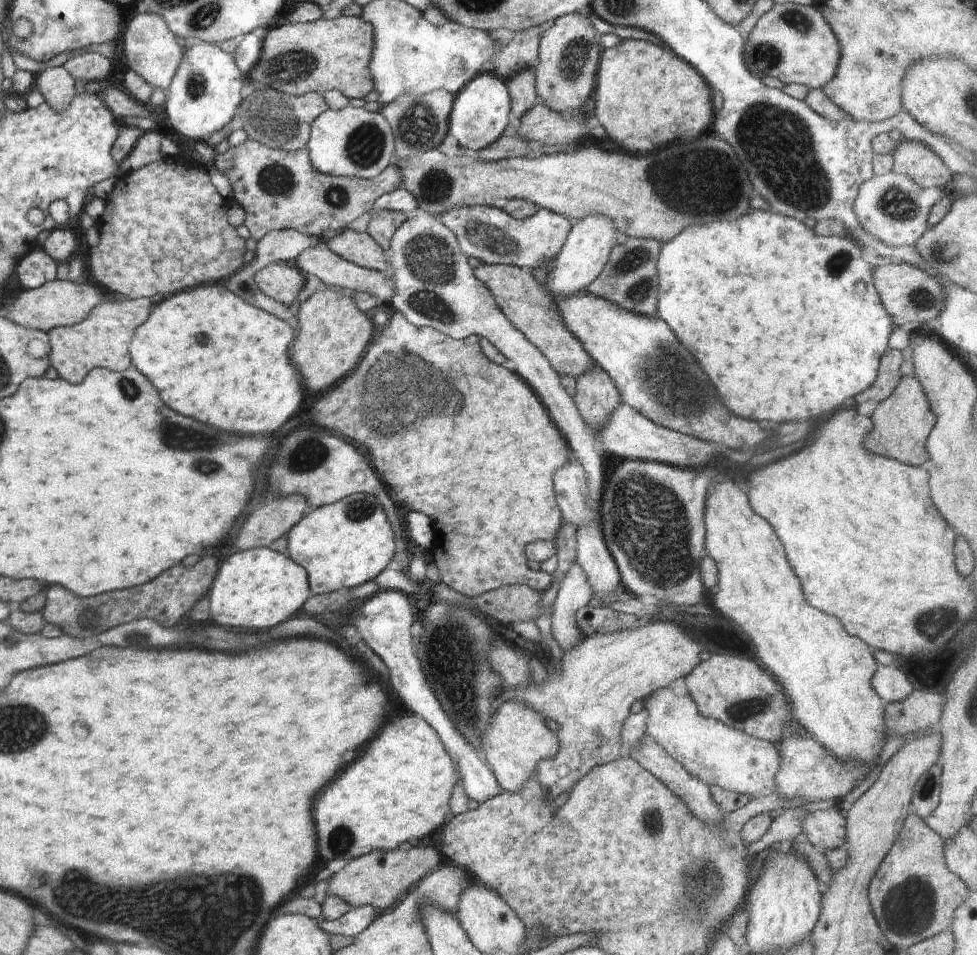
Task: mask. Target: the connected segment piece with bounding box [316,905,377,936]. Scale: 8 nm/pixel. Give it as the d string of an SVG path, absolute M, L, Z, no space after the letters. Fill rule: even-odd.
M360 905L349 910L336 920L317 920L316 925L328 934L356 936L366 930L376 917L376 909L373 906Z

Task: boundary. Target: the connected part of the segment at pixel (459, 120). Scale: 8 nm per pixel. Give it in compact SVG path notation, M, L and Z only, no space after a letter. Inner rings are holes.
M485 69L455 95L449 118L449 133L456 138L465 154L471 151L475 155L503 134L509 125L510 109L511 98L504 80L492 70Z

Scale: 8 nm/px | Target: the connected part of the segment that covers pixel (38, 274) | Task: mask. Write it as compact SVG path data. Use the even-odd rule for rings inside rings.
M42 248L31 250L18 263L15 271L23 288L37 289L39 286L56 279L58 263Z

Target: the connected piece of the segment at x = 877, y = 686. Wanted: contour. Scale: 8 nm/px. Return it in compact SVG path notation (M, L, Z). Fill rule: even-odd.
M877 664L870 681L874 692L887 704L898 702L914 690L908 677L899 669Z

